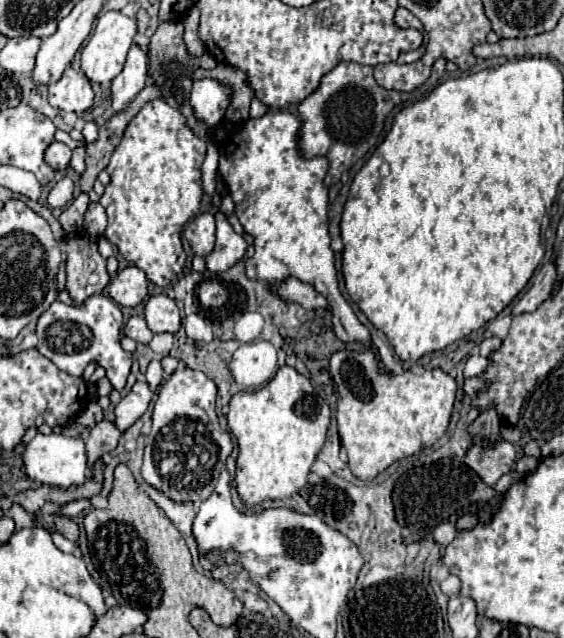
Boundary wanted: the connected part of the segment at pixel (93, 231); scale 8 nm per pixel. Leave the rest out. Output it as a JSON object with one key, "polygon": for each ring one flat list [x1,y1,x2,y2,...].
{"polygon":[[89,204,88,209,84,215,83,226,87,230,87,234,91,238,101,238,105,228,107,228,107,216,105,216,105,210,101,204]]}

